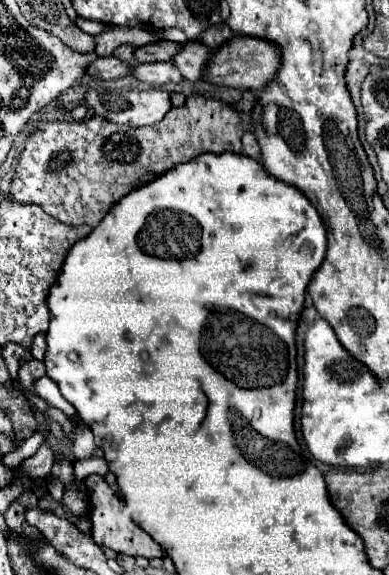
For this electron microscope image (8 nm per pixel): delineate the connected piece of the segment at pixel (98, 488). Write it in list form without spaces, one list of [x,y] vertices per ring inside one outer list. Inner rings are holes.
[[[91,474],[85,478],[85,488],[89,490],[89,502],[91,502],[91,510],[89,510],[89,518],[91,518],[91,538],[103,546],[103,548],[111,548],[115,552],[121,554],[129,554],[129,556],[143,556],[143,558],[163,558],[165,552],[163,548],[147,534],[143,532],[129,516],[123,498],[105,482],[103,476],[99,474]]]

